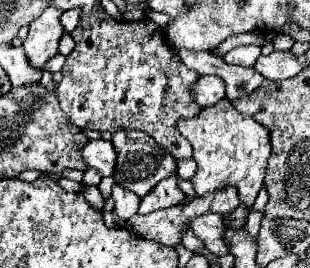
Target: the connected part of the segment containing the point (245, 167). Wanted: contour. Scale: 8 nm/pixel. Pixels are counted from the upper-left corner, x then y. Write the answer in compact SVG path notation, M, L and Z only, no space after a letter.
M222 100L222 104L214 108L202 108L202 112L194 118L180 118L176 126L194 150L198 170L192 184L196 194L204 196L226 186L236 186L240 202L252 208L266 176L266 164L270 158L270 130L254 118L236 112L230 100Z

